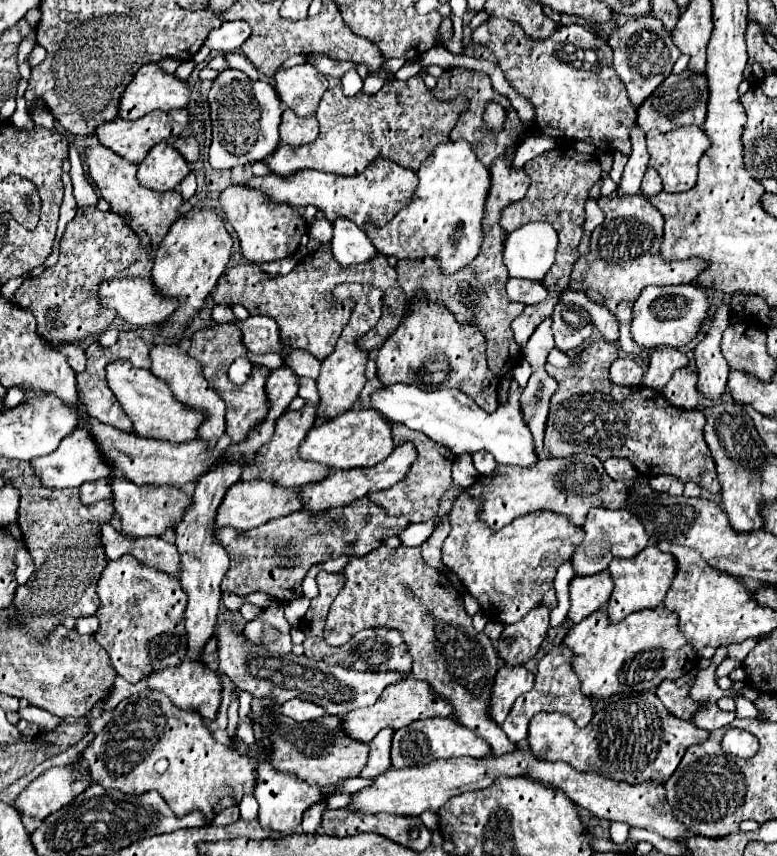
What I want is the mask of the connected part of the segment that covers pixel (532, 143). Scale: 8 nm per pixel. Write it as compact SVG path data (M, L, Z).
M529 135L513 153L511 167L513 169L523 169L523 165L535 157L539 157L543 151L549 151L555 147L555 139L549 139L545 135Z

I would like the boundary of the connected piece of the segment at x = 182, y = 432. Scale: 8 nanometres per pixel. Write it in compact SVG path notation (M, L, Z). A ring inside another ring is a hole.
M117 359L107 365L107 383L127 417L133 421L137 435L151 439L167 439L171 443L191 441L197 437L197 427L203 419L203 411L195 411L179 403L169 391L169 387L149 369L139 369L125 359Z

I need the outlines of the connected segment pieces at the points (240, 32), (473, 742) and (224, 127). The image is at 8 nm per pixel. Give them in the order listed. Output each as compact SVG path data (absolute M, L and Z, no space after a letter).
M227 21L219 29L209 33L209 37L205 39L205 45L211 51L231 53L231 51L239 49L249 35L251 35L251 29L245 21Z
M425 719L425 721L413 721L407 727L401 727L393 733L393 743L391 743L391 765L395 769L403 767L415 767L415 765L425 765L433 759L451 759L451 757L485 757L489 755L489 745L477 737L473 731L467 727L455 723L453 719Z
M225 69L213 81L209 89L211 107L211 129L213 141L209 149L209 163L213 169L233 169L237 165L265 159L279 145L279 121L281 101L275 87L267 81L253 81L239 69Z

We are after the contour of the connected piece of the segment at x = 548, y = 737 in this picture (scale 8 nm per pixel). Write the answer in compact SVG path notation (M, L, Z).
M653 693L623 697L597 711L585 729L579 729L571 717L561 713L539 713L529 723L529 749L543 761L565 761L577 771L601 773L615 781L627 783L665 783L689 745L709 737L709 731L695 727L691 721L671 715L661 699Z

